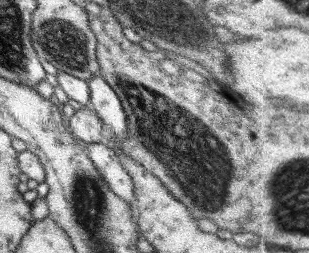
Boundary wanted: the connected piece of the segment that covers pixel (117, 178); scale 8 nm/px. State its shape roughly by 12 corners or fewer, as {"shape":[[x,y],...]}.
{"shape":[[101,142],[86,153],[108,190],[135,215],[130,174],[116,153]]}

